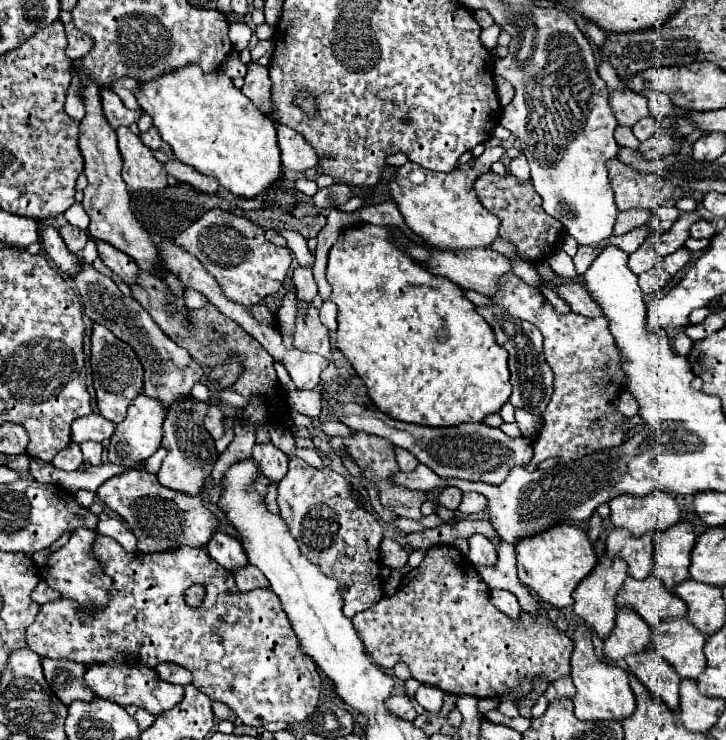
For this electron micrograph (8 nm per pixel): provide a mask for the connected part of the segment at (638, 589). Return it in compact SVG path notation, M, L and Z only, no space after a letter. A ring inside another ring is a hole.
M653 574L647 576L645 580L635 580L635 578L629 576L623 582L623 588L619 590L619 596L617 596L617 608L621 608L621 606L635 610L651 628L657 626L661 620L687 616L687 606L673 592L669 592L667 588L663 588L663 582L657 576L653 576Z

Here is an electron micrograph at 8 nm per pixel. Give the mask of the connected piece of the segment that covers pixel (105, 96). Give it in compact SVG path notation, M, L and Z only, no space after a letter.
M103 88L101 90L101 104L103 104L103 114L107 118L107 122L114 129L121 125L130 126L139 120L139 112L133 112L129 108L125 108L125 104L121 102L121 98L111 90L111 88Z

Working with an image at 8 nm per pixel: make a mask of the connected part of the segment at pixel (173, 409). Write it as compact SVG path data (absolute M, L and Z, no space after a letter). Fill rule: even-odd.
M179 398L175 404L169 406L165 424L163 424L163 442L161 446L167 450L167 456L157 472L157 478L163 486L187 492L187 494L197 494L201 492L205 478L211 474L219 454L215 450L215 440L211 434L205 430L203 420L209 410L209 402L201 402L195 398Z

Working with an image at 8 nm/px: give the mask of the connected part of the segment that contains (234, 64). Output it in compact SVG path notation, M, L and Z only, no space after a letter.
M233 50L233 52L227 56L227 60L225 60L225 64L223 64L223 72L225 72L229 78L243 78L243 76L245 76L247 66L241 62L237 50Z

